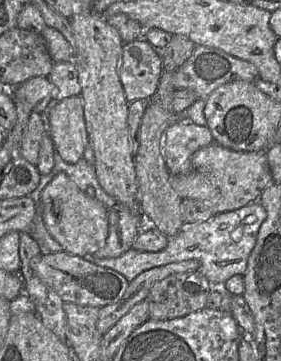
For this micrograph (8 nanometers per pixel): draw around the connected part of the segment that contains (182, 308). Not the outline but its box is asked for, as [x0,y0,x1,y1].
[149,270,212,320]

